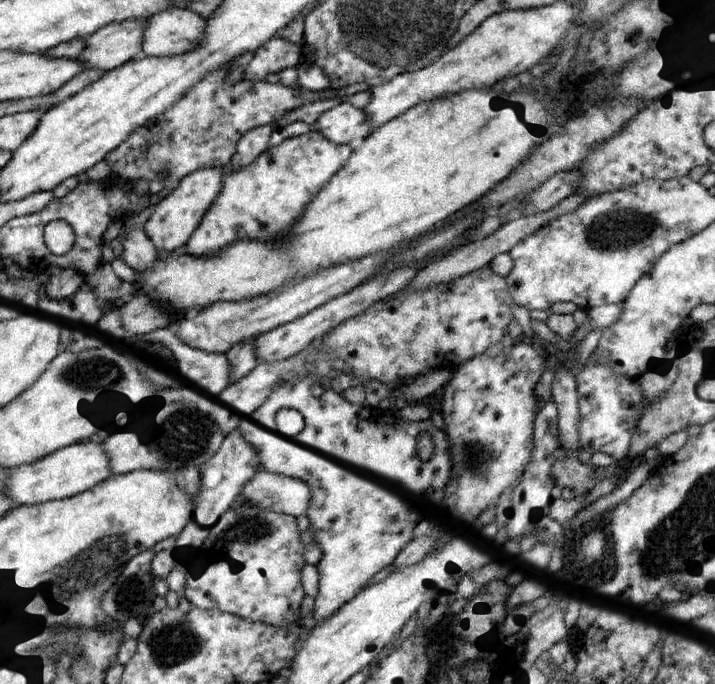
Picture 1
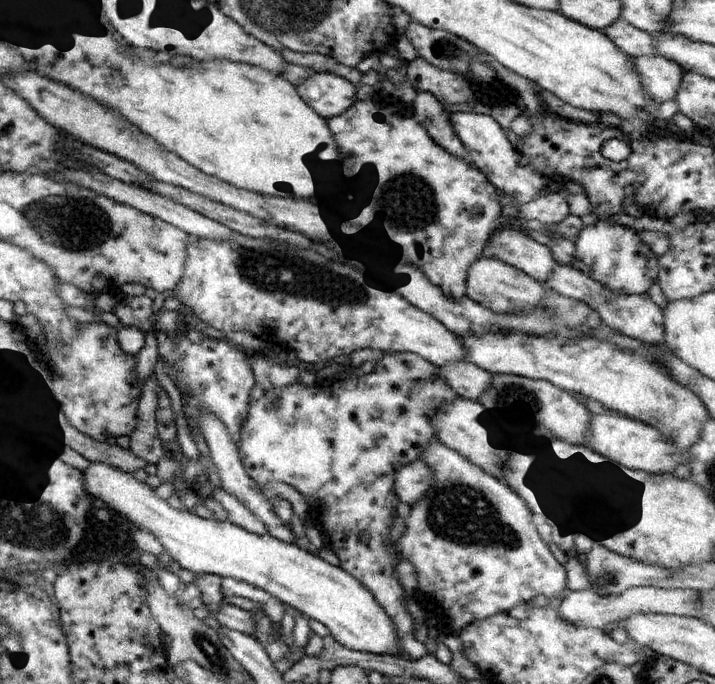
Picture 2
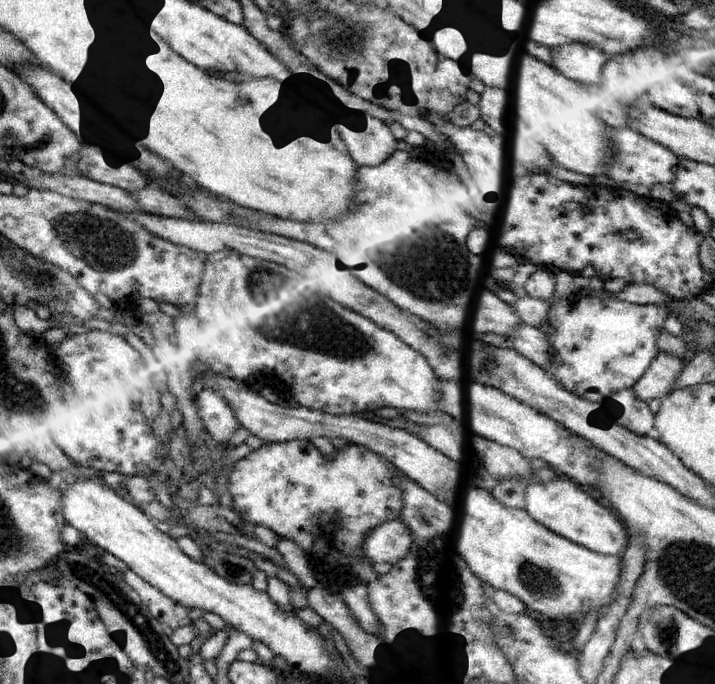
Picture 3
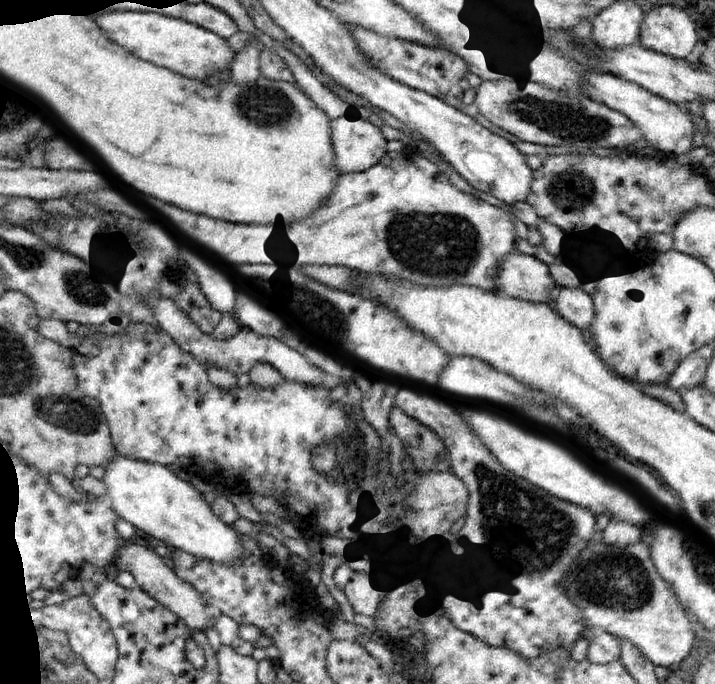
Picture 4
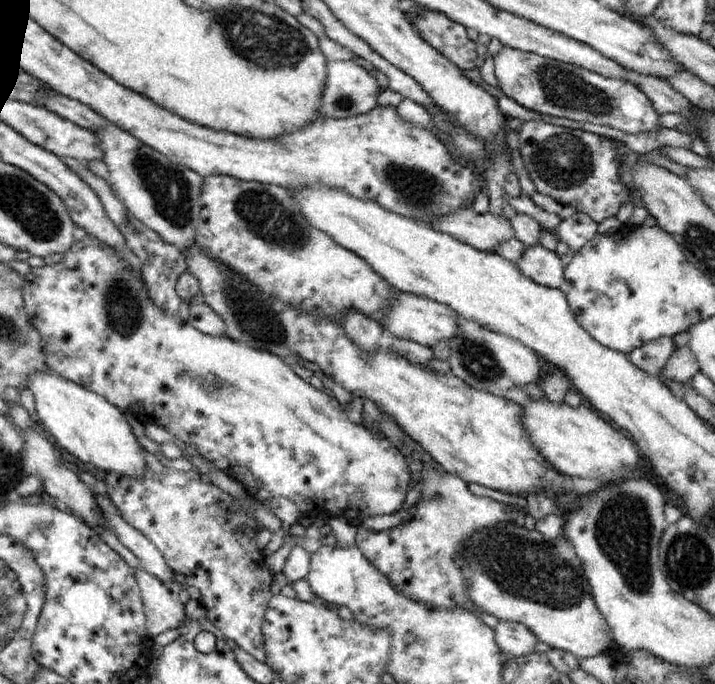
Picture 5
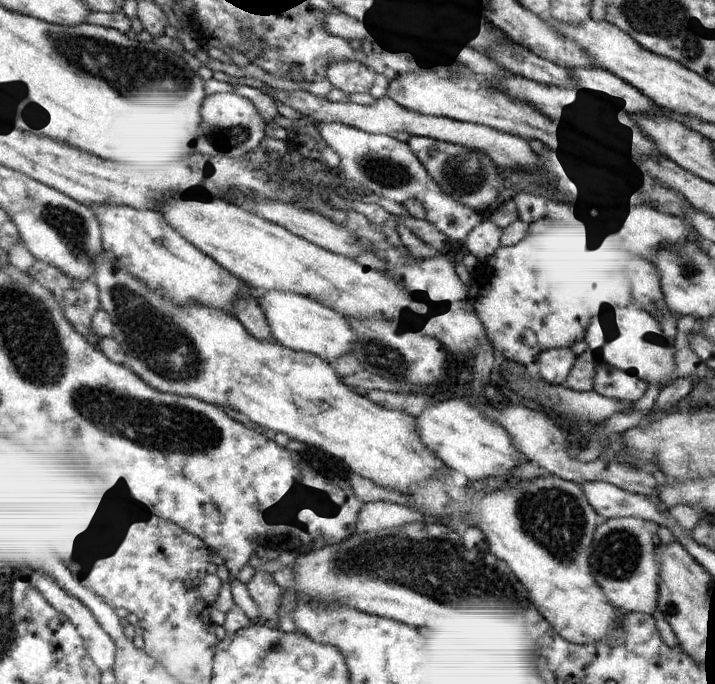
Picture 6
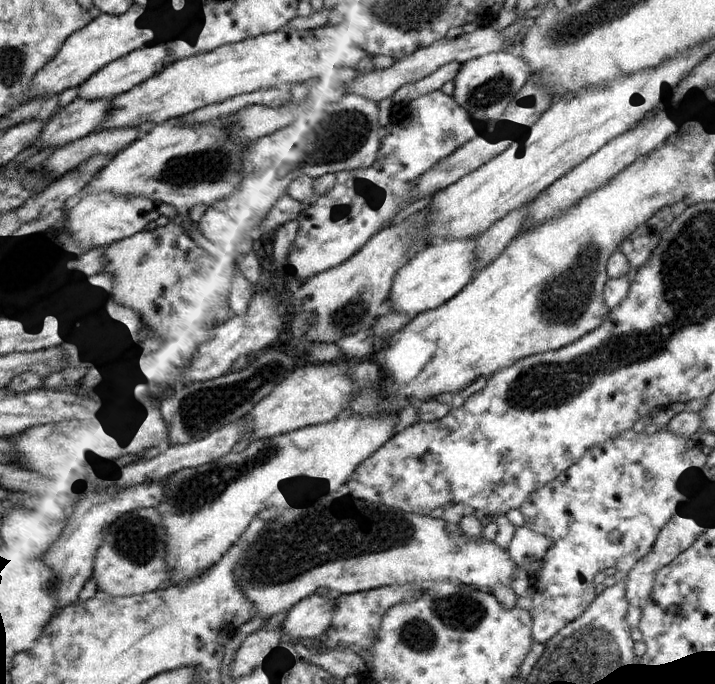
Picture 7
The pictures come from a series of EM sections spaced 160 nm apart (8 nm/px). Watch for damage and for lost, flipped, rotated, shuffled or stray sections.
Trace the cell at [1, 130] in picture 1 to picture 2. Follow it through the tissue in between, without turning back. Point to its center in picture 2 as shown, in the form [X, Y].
[658, 78]

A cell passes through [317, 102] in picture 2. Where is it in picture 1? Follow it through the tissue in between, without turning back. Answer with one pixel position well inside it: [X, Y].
[341, 124]

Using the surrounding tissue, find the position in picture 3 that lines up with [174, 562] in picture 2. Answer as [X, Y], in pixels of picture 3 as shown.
[157, 598]

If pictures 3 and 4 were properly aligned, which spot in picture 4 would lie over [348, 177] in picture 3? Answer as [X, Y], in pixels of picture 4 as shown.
[349, 183]

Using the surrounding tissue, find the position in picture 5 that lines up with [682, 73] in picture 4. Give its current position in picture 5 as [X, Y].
[687, 60]

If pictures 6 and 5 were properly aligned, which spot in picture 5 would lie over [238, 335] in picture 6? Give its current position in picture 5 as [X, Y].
[320, 302]

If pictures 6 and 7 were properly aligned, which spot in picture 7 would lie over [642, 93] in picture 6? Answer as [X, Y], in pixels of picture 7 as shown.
[50, 100]

